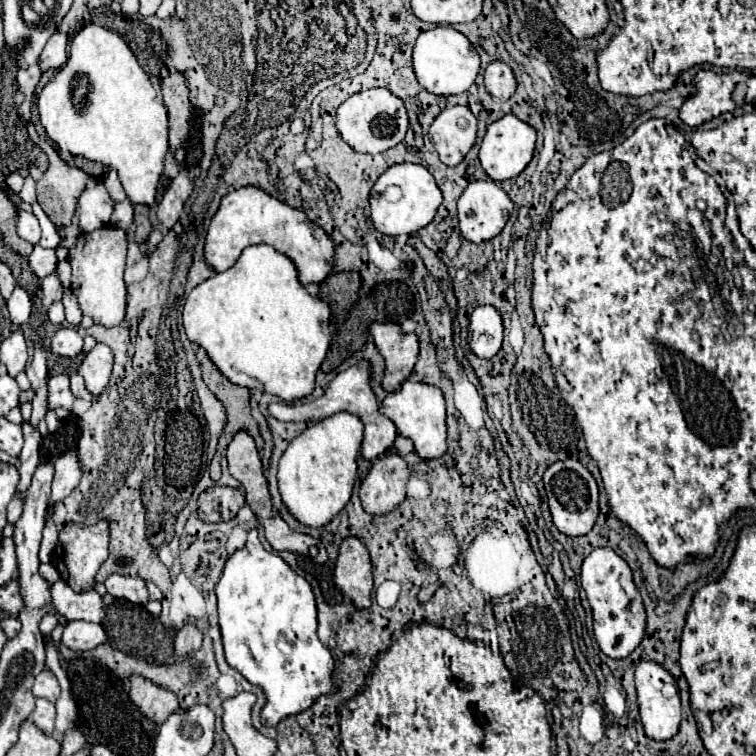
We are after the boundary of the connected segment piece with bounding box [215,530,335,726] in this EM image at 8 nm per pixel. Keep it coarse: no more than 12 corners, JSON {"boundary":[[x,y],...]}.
{"boundary":[[249,530],[215,594],[265,726],[329,694],[311,584]]}

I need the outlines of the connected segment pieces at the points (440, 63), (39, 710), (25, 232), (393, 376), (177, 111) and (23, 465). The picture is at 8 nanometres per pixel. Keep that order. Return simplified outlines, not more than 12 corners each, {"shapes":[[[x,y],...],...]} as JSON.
{"shapes":[[[451,26],[419,34],[413,70],[427,92],[469,90],[479,54]],[[45,698],[35,700],[33,724],[45,732],[55,730],[55,704]],[[19,212],[17,234],[37,244],[41,236],[33,212]],[[373,322],[373,342],[383,356],[381,386],[397,392],[419,356],[415,334],[397,324]],[[181,72],[161,78],[169,146],[187,140],[191,102]],[[23,424],[25,446],[19,456],[21,482],[25,496],[29,480],[39,464],[39,430]]]}

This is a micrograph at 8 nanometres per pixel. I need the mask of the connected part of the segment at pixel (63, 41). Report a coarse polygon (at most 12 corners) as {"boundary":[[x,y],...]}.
{"boundary":[[55,32],[39,56],[41,72],[67,62],[69,36]]}

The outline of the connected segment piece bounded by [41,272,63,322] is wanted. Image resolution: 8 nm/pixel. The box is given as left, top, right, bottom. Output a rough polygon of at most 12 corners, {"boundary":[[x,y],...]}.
{"boundary":[[59,274],[41,280],[43,290],[43,322],[49,304],[61,300],[63,286]]}

